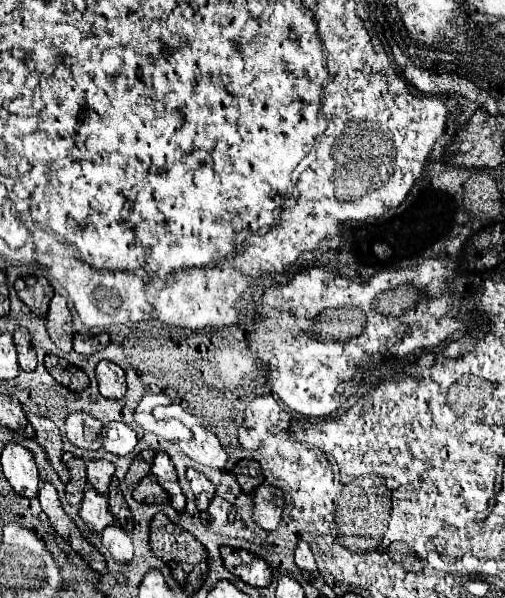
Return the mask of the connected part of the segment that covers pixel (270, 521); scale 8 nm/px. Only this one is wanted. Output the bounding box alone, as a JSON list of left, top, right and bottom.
[253,484,283,530]

